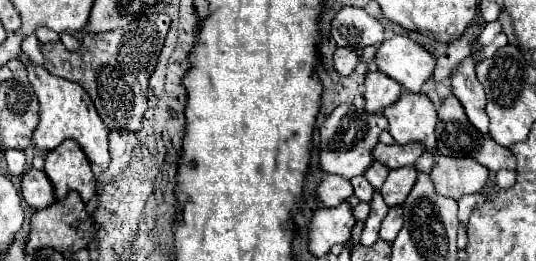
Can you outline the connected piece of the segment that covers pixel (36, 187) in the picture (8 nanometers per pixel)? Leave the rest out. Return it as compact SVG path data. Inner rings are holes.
M28 170L24 176L22 176L22 196L26 200L28 206L40 210L40 208L46 208L50 206L54 200L54 186L52 182L46 178L44 172L40 170Z

